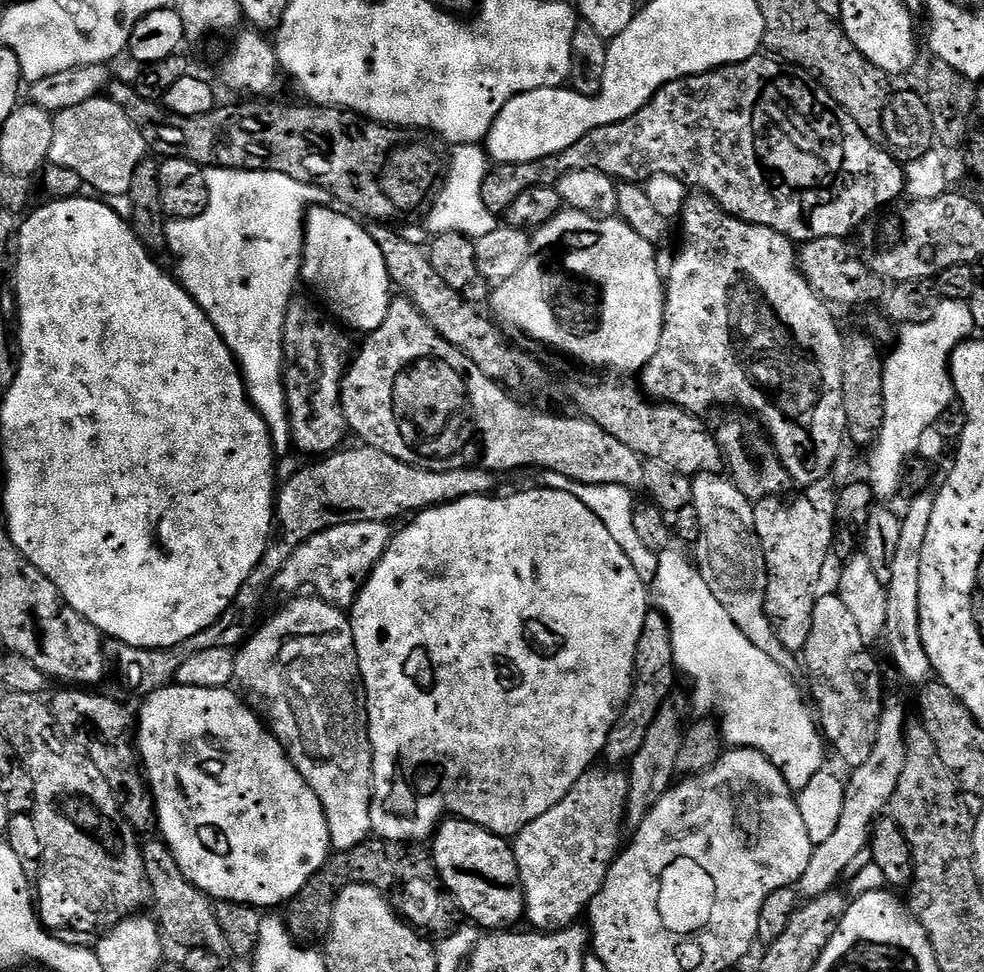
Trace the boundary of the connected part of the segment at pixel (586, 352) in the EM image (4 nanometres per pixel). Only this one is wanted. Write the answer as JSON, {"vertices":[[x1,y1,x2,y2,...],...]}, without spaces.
{"vertices":[[561,210,553,220,535,229,531,241,536,251,528,257,522,270,491,289,490,305,497,312,495,315,505,325,514,324,538,343,557,348,584,364,633,374,644,369,654,354,658,354,664,333,666,284,654,245,646,242,642,234,634,234,622,219,601,218,575,210]]}

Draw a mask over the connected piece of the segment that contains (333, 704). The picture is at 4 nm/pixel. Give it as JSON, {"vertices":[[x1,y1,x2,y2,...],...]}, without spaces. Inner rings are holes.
{"vertices":[[300,594,289,600,292,601,285,608,278,609,268,621,265,619,236,652,236,680,238,684,244,687,245,693,243,692,243,695,246,697,248,707,268,725,268,731,274,733,278,738,278,742,286,750,286,754,298,770,298,774,302,774,302,778,308,783,310,790,314,790,314,794,318,794,318,802,322,802,322,810,326,814,326,826,330,826,332,852,346,854,357,848,362,842,366,842,373,835,372,823,370,822,370,810,372,809,372,743,368,733,368,703,364,697,364,683,358,666,358,654,354,646,352,622,345,609,327,604,325,600,321,600,315,594]]}

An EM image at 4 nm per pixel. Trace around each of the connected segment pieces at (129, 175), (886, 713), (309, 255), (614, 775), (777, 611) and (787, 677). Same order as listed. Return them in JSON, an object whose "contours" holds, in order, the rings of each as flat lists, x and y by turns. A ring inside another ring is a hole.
{"contours":[[[97,98,82,102,82,106,70,106,70,110,55,113,52,121,54,122,54,139,50,141,49,161,74,170,74,174,78,174,78,178,82,178,85,185,89,189,92,187,96,191,93,193,99,194,101,197,127,197,130,182,134,182,134,170,138,170,138,166,146,159,148,143,142,138,138,126,134,126,134,122,130,122,130,118,124,113,123,108,118,107,110,99]],[[892,698,885,699,874,742,874,754,870,754,870,758,866,758,862,766,851,769,852,777,847,777,844,786,842,818,834,834,830,834,826,842,813,847,810,866,806,866,806,874,802,874,798,885,801,897,811,898,823,892,833,891,841,883,841,876,849,861,852,861,860,850,869,847,873,823,891,805,898,778,902,778,902,766,906,766,905,733,909,723,910,717,904,709,903,702]],[[314,206,305,215,304,255,301,256,301,279,303,283,312,286,318,297,326,303,327,311,347,329,358,330,360,334,367,334,378,329,386,320,389,306,392,301,392,283,389,272,386,270,385,258,374,242,372,235,361,224,354,220,355,217,330,208]],[[603,766,595,769,596,776,586,774,578,778,576,785,542,818,534,818,530,826,526,826,514,837,514,851,518,862,520,888,524,891,524,911,526,920,533,929,542,932,558,932,562,928,573,927,576,920,585,915,588,903,602,890,602,882,616,861,622,848,620,831,626,828,628,810,628,778,616,766]],[[831,479,814,482,803,489,804,492,793,504,787,504,776,494,768,494,757,499,754,504,754,526,762,542,762,550,768,567,768,593,764,601,768,607,768,617,780,640,793,654,803,653,810,638,810,626,814,626,814,606,821,591,820,579,824,576,824,567,828,564,828,555,832,552,832,543,836,540,836,493]],[[544,472,542,478,544,478,544,480,542,480,543,487,549,488,550,490,558,490,559,492,565,492,566,494,574,494,574,498,578,498,578,502,582,502,584,505,586,505,586,507,590,511,592,511,592,513,595,514,601,522,604,523,604,525,606,526,606,530,610,530,610,534,611,536,613,536,614,542,618,542,618,546,622,546,622,550,626,554,626,558,630,558,630,562,634,566,634,570,638,570,638,578,642,578,642,582,644,584,651,585,653,583,652,579,654,579,656,576,656,588,654,584,654,604,655,607,659,610,659,612,663,614,666,619,668,619,668,625,672,628,672,649,674,650,674,662,676,663,677,673,679,673,679,675,683,677,683,679,685,676,685,678,688,679,690,683,692,683,692,704,694,707,697,708,698,711,700,711,700,714,712,714,712,711,717,712,717,714,715,713,715,715,718,717,718,723,720,725,720,734,723,743,727,745,729,749,749,748,750,750,758,750,759,752,761,752,768,759,768,761,770,761,772,765,774,765,774,767,778,769,778,771,780,771,780,773,782,774,782,778,787,782,789,788,792,789,793,793,796,794,799,794,799,792,803,790,805,786,807,786,807,784,810,782,810,778,814,778,814,774,818,774,819,772,825,771,826,764,824,764,824,748,826,752,826,740,822,735,820,728,818,727,817,717,814,715,813,709,810,707,809,701,806,699,806,696,806,701,804,701,804,696,802,693,800,693,799,686,796,685,794,681,792,681,792,679,794,679,793,673,787,672,786,670,782,670,782,666,778,666,778,662,774,662,774,658,769,658,767,654,762,654,762,650,758,650,758,646,754,646,754,642,750,642,750,638,746,638,746,634,742,634,742,630,738,630,738,626,734,626,734,618,730,618,730,614,726,614,726,606,722,606,722,602,718,602,718,598,714,598,713,592,710,591,710,586,706,586,706,578,702,578,700,569,696,567,695,563,693,563,693,561,689,559,689,557,687,560,687,558,684,557,682,553,676,552,677,549,675,547,667,548,665,552,661,552,659,553,659,555,657,555,657,553,654,553,649,550,647,546,644,545,641,540,639,540,637,532,634,531,634,499,632,500,633,493,629,491,629,489,623,488,623,486,620,484,618,486,594,486,593,484,583,484,582,482,574,482,574,478,566,478,566,474,558,474,557,472]]]}

